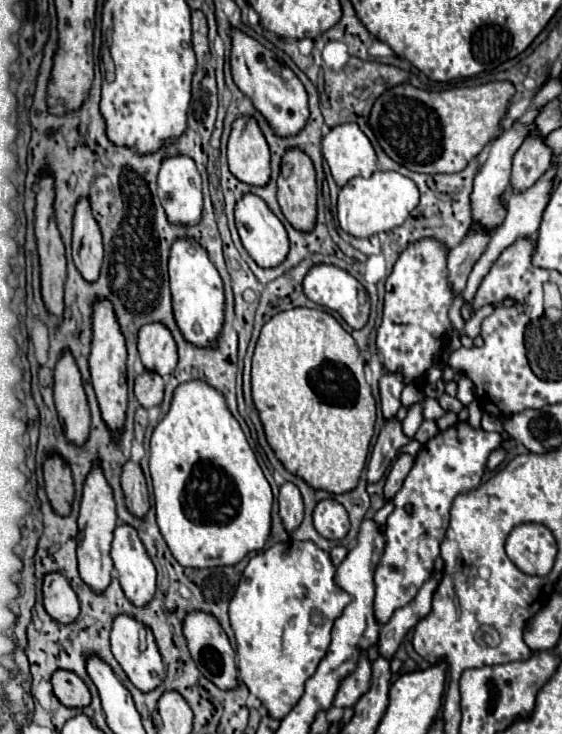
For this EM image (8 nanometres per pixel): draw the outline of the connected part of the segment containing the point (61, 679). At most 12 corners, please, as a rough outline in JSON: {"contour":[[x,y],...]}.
{"contour":[[57,670],[53,694],[69,708],[89,706],[89,688],[75,672]]}

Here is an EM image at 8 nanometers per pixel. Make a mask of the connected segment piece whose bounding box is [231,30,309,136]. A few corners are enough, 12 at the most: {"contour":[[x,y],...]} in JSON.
{"contour":[[231,30],[237,88],[277,136],[309,120],[307,92],[291,68]]}

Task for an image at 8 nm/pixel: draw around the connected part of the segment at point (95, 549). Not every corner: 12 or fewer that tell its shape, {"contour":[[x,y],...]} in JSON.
{"contour":[[101,468],[83,488],[79,576],[93,592],[111,584],[117,514]]}

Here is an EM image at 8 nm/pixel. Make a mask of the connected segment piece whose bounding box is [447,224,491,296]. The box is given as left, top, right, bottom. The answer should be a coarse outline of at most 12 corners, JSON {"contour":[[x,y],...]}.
{"contour":[[477,224],[447,256],[453,296],[465,290],[467,276],[491,236]]}

